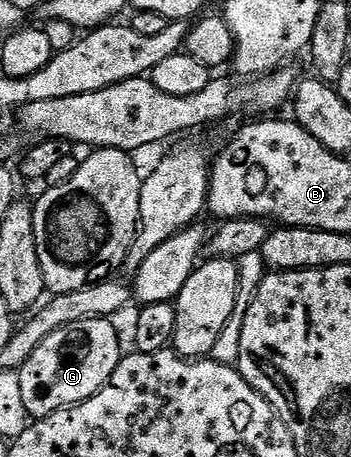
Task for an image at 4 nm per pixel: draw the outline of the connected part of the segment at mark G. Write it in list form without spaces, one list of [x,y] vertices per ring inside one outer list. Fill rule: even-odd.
[[[107,318],[79,320],[67,328],[59,328],[59,332],[51,332],[51,336],[47,336],[47,340],[43,340],[43,344],[39,344],[35,352],[31,352],[31,360],[23,363],[19,371],[23,403],[26,404],[26,412],[30,419],[46,418],[55,412],[66,410],[68,406],[78,406],[107,385],[109,377],[113,375],[123,357],[121,338],[113,324]]]

